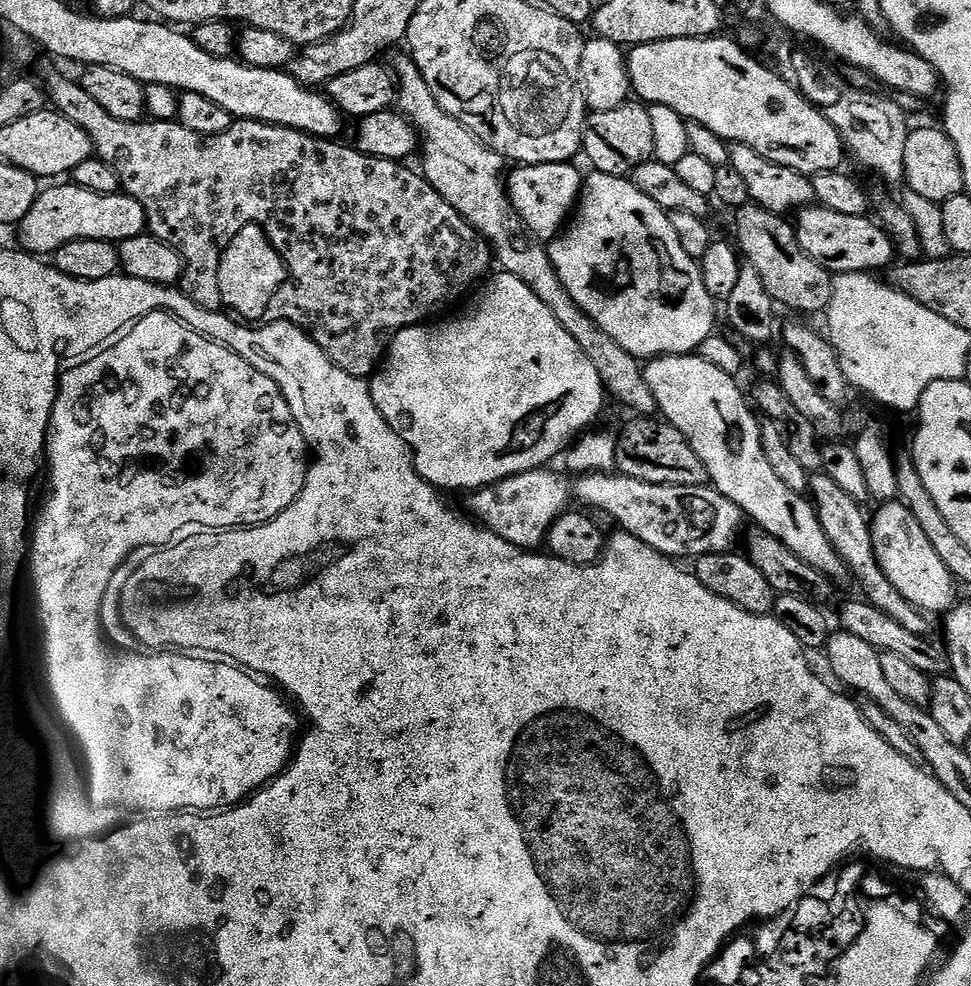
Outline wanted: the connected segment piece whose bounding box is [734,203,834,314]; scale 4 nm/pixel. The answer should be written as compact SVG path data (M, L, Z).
M750 203L735 209L736 237L734 243L743 259L758 270L770 298L777 305L793 308L796 312L827 313L832 297L833 273L814 262L796 237L796 229L779 212L766 210L760 204Z

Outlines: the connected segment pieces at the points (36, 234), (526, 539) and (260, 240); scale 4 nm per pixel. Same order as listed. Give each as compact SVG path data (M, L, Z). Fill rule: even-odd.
M71 182L57 184L60 184L57 188L45 187L41 191L34 206L30 206L30 214L26 214L18 225L19 247L23 251L37 258L48 258L58 250L58 246L66 246L66 242L74 242L78 238L119 242L145 235L148 219L142 202L120 192L94 194L94 190L82 190Z
M548 466L535 468L514 474L497 484L478 488L467 497L467 511L483 527L498 534L498 538L506 538L506 542L525 550L539 549L547 541L548 529L559 516L569 511L571 504L568 503L572 500L572 484L568 481L571 479L552 470Z
M252 224L226 248L226 254L216 260L214 278L214 312L227 312L249 326L270 324L272 304L284 296L282 264L258 228L258 224Z

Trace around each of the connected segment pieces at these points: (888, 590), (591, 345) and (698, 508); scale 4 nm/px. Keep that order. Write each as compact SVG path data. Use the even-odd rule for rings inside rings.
M823 474L811 477L810 496L816 511L820 513L820 525L824 528L826 538L830 538L833 553L846 565L850 576L864 587L863 595L868 603L882 610L882 614L890 614L890 618L894 618L898 626L906 626L906 630L911 632L927 633L929 630L927 622L924 621L927 620L925 613L906 602L906 598L902 598L902 594L898 594L898 590L890 586L886 574L882 574L878 558L875 557L874 542L871 541L871 523L869 517L864 517L864 512L860 509L863 508L861 501L850 498L850 494L846 494L846 490L842 490L842 486L834 482L834 478Z
M403 55L394 57L390 61L390 67L398 85L399 111L403 112L404 117L415 126L416 135L420 138L422 156L424 152L424 168L422 167L424 179L430 182L430 186L434 186L434 190L438 190L438 194L442 194L442 198L446 198L446 202L450 202L450 206L454 206L454 210L458 210L458 214L462 214L462 218L466 218L466 222L470 222L470 226L474 226L474 230L478 230L478 234L492 249L495 263L500 264L499 267L503 271L514 274L514 278L522 278L522 282L526 282L526 286L530 286L530 290L534 290L534 294L538 294L538 298L542 298L542 302L546 302L550 314L554 314L554 318L558 318L562 330L566 330L566 334L570 334L570 338L574 338L574 342L578 342L582 354L586 354L586 358L590 358L594 370L598 370L598 378L604 383L605 393L611 399L613 396L618 403L633 408L636 411L633 413L644 418L651 417L657 411L656 399L644 377L641 361L637 357L631 356L626 350L622 350L622 346L618 346L618 342L614 342L614 338L610 338L610 334L606 334L606 330L599 328L594 322L594 318L590 318L590 314L586 314L582 310L582 306L578 306L578 302L574 302L574 298L570 298L566 286L562 286L562 278L558 278L558 270L554 270L554 262L550 262L547 247L529 232L528 227L522 222L522 218L514 210L506 187L506 161L504 157L498 155L489 144L483 144L469 128L462 126L462 122L458 122L458 118L446 114L446 110L442 110L442 106L438 106L438 98L434 98L434 94L430 94L430 86L426 86L426 78L422 78L422 74L416 63L412 61L411 55Z
M585 472L577 475L576 496L582 503L588 504L589 509L606 510L616 519L617 525L631 536L637 536L646 546L658 550L669 558L689 556L695 558L711 552L726 552L733 547L736 535L740 532L742 513L740 508L730 502L715 488L699 484L698 486L674 486L673 484L655 484L642 482L633 476L613 474L612 472Z

